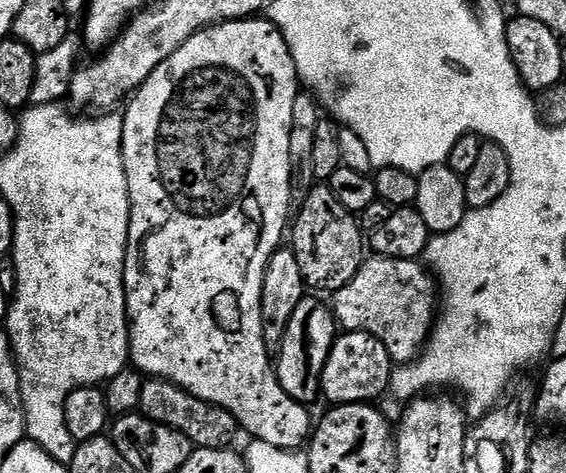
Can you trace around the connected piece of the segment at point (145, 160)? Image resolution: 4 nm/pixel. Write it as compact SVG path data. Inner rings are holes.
M252 16L249 18L237 18L233 22L220 22L217 26L207 26L204 30L198 30L192 38L185 40L185 44L181 44L181 48L177 48L177 52L173 52L173 56L169 56L169 60L162 62L159 67L147 77L145 84L141 84L139 89L131 95L129 101L126 103L125 113L123 114L123 163L125 164L125 176L129 180L129 200L131 201L129 240L127 241L127 267L125 268L127 317L131 328L130 365L144 376L169 380L173 384L177 384L185 392L197 396L197 400L205 400L209 404L221 407L225 412L232 414L236 423L238 423L242 429L244 426L244 428L251 433L250 437L254 439L254 441L273 444L273 448L283 448L285 450L298 450L310 439L313 433L313 418L311 422L311 414L307 411L310 409L308 409L304 403L293 400L287 395L285 388L281 388L279 375L276 367L273 365L272 355L267 353L265 336L261 328L261 288L265 280L265 268L269 264L269 260L274 256L276 250L280 249L282 242L279 241L281 241L282 238L284 241L285 231L289 226L289 215L293 210L293 203L291 201L291 165L289 164L289 132L293 124L293 100L297 100L297 96L300 93L301 83L299 81L299 73L293 64L293 56L289 52L289 44L285 44L285 36L281 36L279 29L271 23L270 17Z

